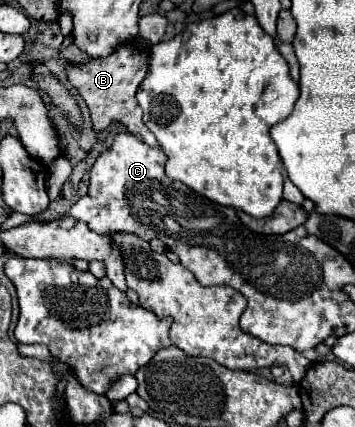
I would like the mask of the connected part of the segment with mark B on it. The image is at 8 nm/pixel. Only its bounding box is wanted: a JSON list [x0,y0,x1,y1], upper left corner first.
[67,44,157,146]

